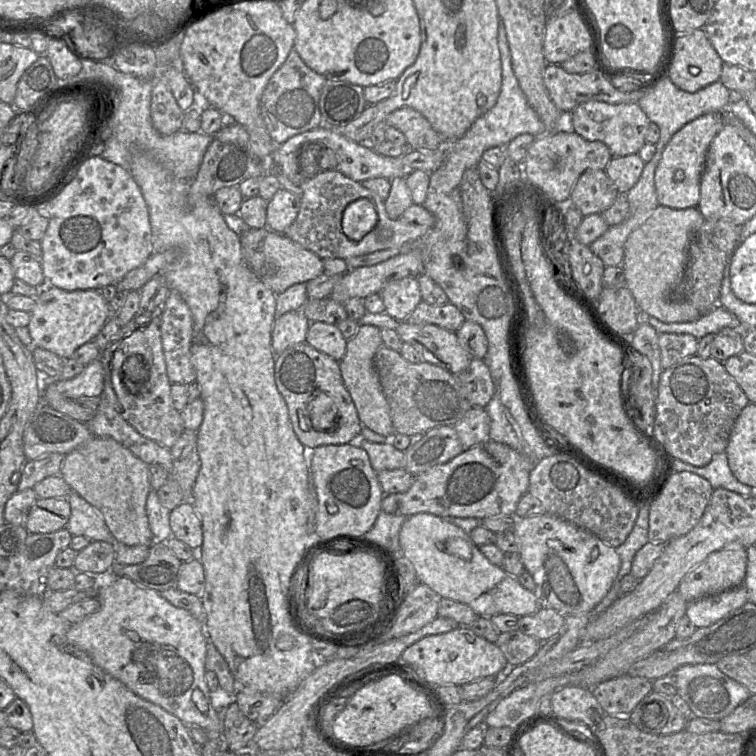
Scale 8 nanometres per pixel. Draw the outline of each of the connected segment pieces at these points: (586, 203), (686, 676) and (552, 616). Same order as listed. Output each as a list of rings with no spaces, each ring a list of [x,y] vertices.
[[[587,170],[573,186],[569,205],[576,207],[583,217],[602,214],[613,204],[618,193],[604,170]]]
[[[687,664],[671,674],[676,679],[677,693],[687,702],[695,717],[721,720],[752,695],[744,685],[721,672],[716,664]]]
[[[544,606],[534,614],[520,617],[519,631],[545,642],[560,632],[564,622],[563,615],[549,606]]]

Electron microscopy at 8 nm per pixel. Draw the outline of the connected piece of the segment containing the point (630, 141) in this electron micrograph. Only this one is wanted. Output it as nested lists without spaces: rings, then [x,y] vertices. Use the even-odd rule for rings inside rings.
[[[588,101],[578,105],[567,116],[567,128],[588,141],[603,142],[613,157],[638,154],[645,144],[650,120],[637,103],[610,104]]]

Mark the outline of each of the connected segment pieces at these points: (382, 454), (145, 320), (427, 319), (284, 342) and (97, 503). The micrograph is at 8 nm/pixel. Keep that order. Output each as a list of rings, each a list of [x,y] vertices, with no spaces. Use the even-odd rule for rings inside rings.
[[[355,438],[349,442],[352,446],[364,449],[376,473],[382,470],[394,470],[406,467],[405,452],[398,450],[389,441],[387,443],[369,442],[364,438]]]
[[[161,274],[154,276],[139,290],[139,306],[134,317],[120,328],[101,352],[103,398],[139,434],[170,449],[185,430],[180,412],[171,402],[171,382],[167,376],[162,349],[160,324],[169,288]],[[124,382],[140,383],[137,394],[129,392]]]
[[[422,300],[404,321],[410,324],[434,324],[456,332],[465,318],[450,302],[445,305],[431,305]]]
[[[290,311],[275,318],[271,345],[275,356],[281,354],[289,346],[306,342],[310,321],[301,311]]]
[[[94,436],[87,443],[64,456],[59,475],[69,485],[71,491],[79,494],[102,514],[115,543],[126,546],[143,545],[147,547],[153,544],[153,534],[149,528],[146,514],[147,496],[151,490],[149,465],[131,451],[110,437]]]

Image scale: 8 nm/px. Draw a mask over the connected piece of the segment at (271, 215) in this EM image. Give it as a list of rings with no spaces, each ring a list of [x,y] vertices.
[[[283,188],[278,189],[267,201],[266,227],[283,234],[297,217],[300,197]]]

